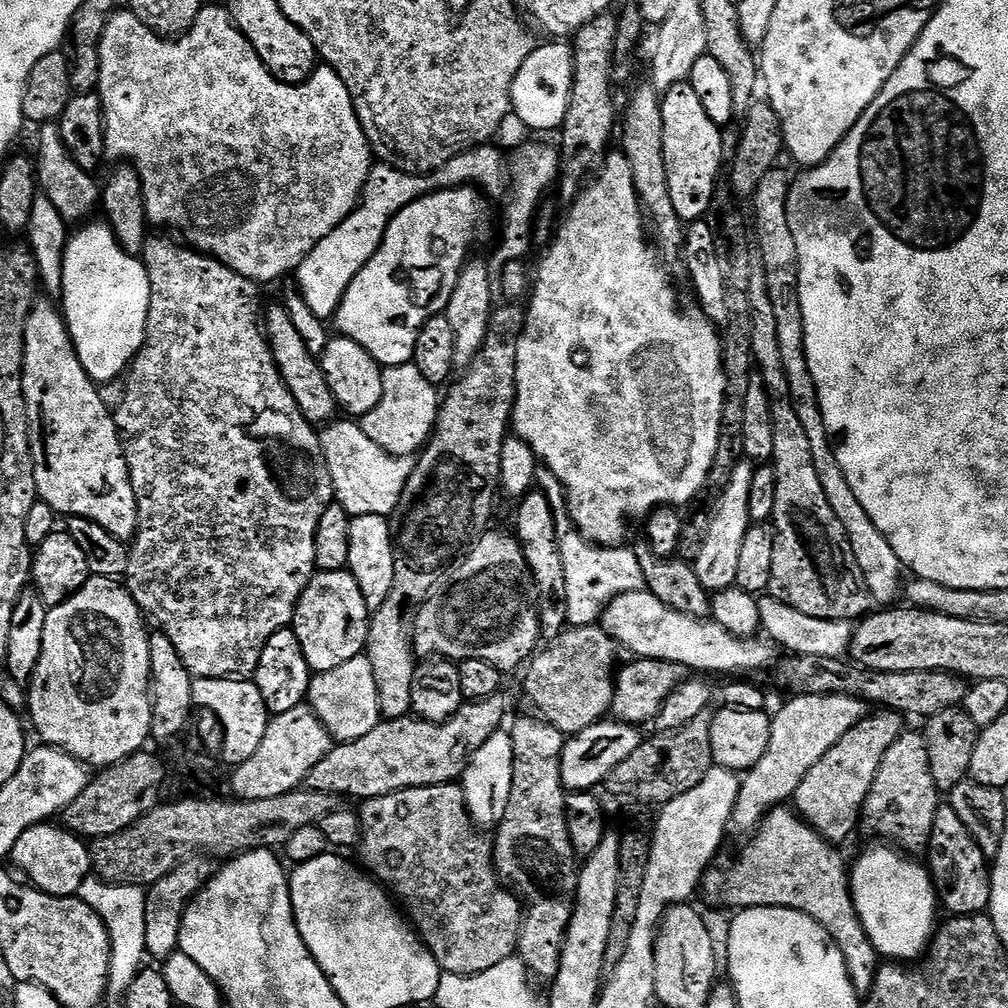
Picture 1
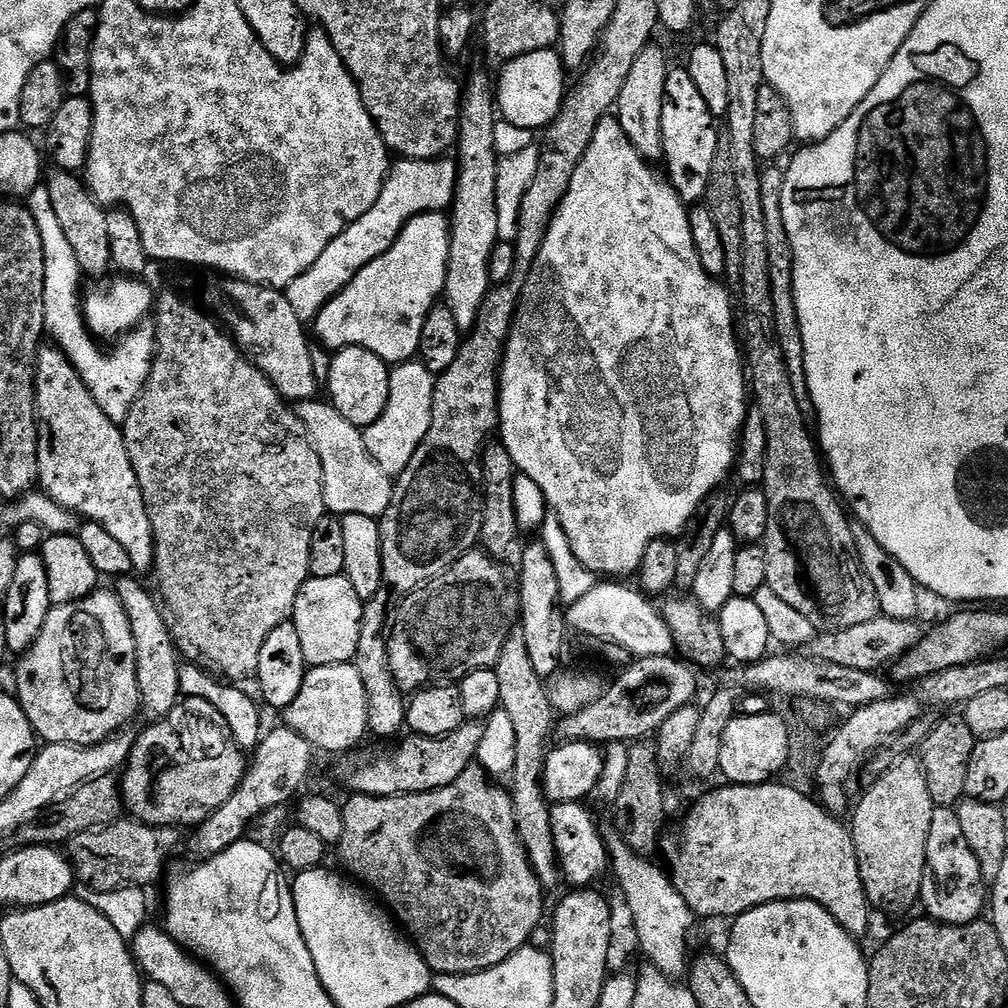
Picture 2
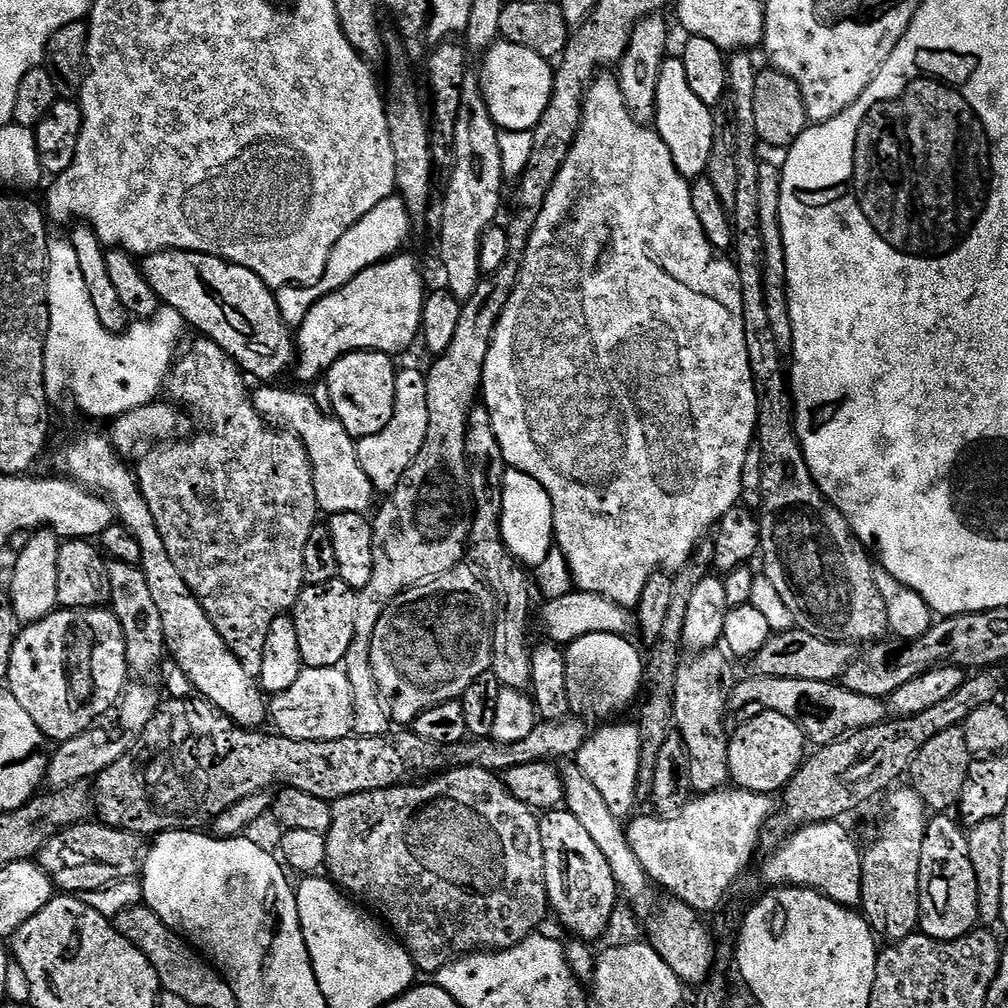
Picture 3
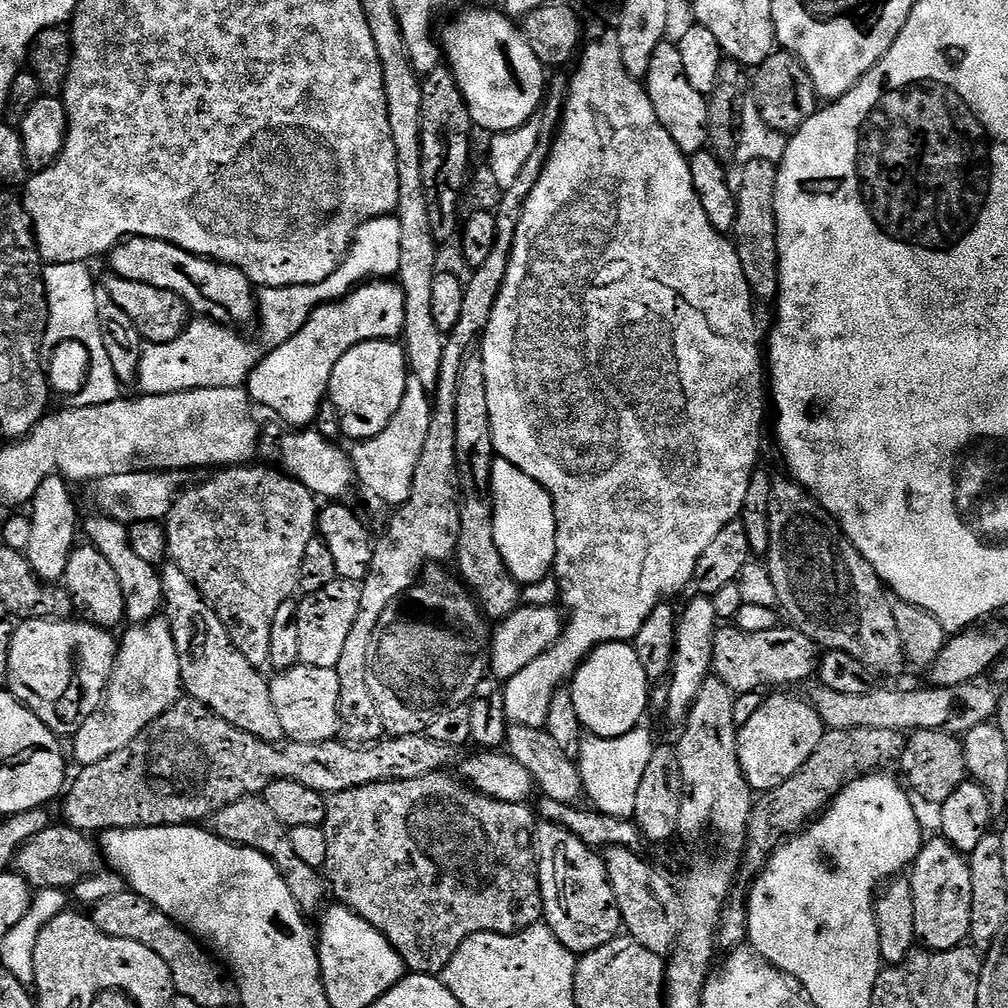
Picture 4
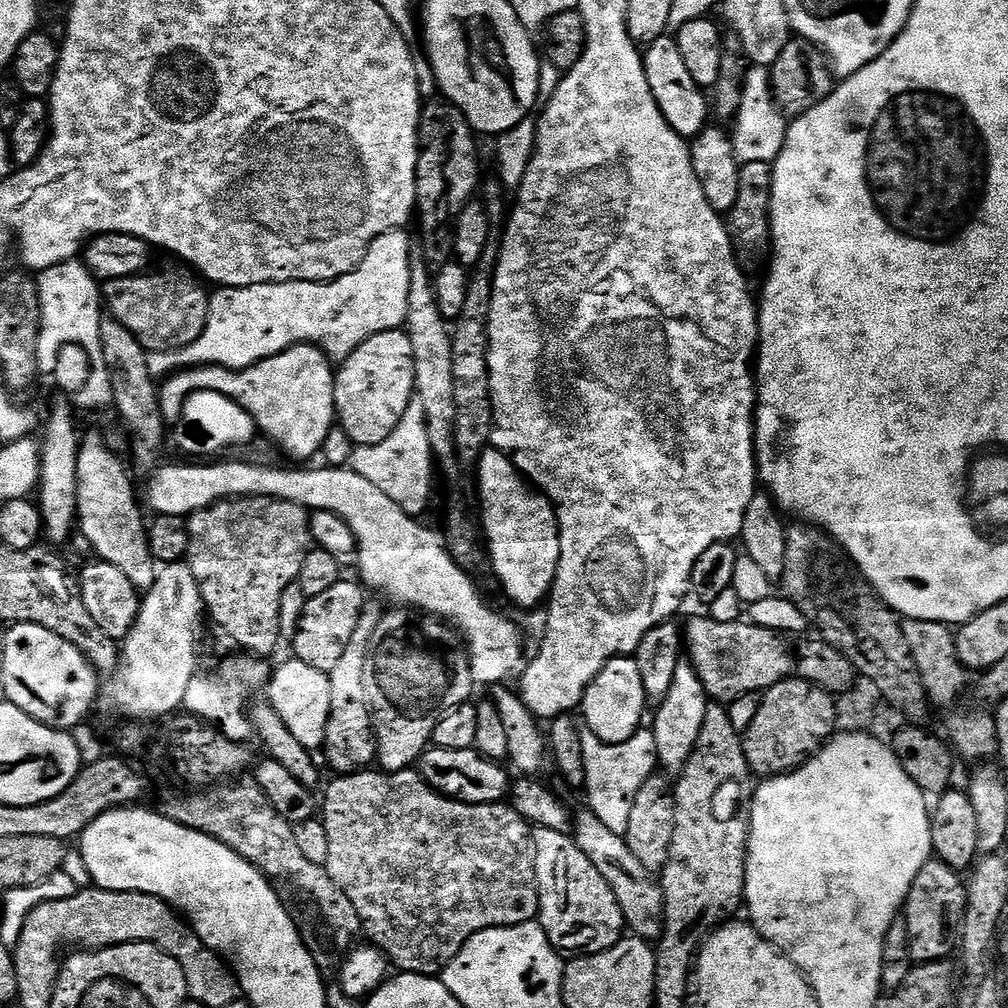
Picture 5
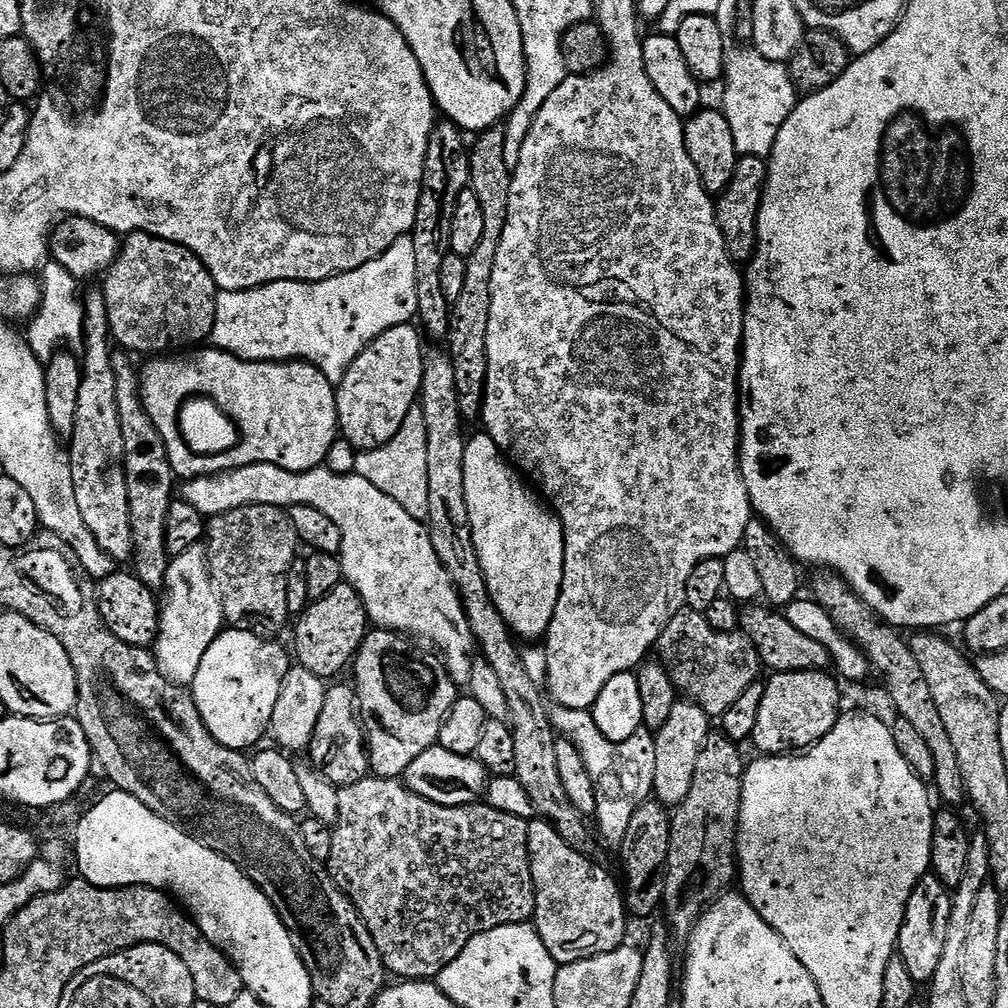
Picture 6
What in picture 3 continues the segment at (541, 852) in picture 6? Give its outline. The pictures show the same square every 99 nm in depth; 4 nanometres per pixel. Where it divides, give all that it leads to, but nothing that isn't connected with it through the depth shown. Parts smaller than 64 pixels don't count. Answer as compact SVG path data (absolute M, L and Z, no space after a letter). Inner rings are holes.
M561 806L539 817L542 849L545 851L545 890L551 911L566 931L588 942L605 935L610 916L618 903L614 870L606 862L606 854L598 850L594 838L578 823L578 818Z

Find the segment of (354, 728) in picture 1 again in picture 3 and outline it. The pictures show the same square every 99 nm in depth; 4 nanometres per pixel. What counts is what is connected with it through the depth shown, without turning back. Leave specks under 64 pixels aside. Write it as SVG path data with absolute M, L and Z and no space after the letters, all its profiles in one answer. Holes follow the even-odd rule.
M343 667L305 668L298 674L290 690L275 693L270 700L270 720L276 723L275 731L281 736L302 742L326 742L353 735L354 694L350 694L350 678L346 678Z

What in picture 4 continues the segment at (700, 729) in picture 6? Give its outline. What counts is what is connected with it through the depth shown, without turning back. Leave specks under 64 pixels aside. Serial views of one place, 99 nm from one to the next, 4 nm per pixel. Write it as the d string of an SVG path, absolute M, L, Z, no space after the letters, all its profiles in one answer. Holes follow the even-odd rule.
M696 596L685 606L684 612L679 613L676 622L676 649L672 655L672 671L666 680L668 690L668 707L666 716L677 722L683 721L688 715L688 711L694 704L694 698L698 696L698 690L702 688L702 682L707 676L713 675L712 670L712 639L716 636L718 621L714 614L714 606L707 596Z

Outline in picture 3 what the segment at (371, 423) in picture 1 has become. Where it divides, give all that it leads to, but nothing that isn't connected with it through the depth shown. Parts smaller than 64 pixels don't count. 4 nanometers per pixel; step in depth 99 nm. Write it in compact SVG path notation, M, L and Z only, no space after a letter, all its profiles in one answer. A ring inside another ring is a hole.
M401 367L396 374L394 386L394 414L386 427L378 430L378 434L361 436L356 440L356 453L362 470L366 470L366 478L370 478L373 489L377 493L393 492L402 482L402 474L418 458L418 450L422 450L422 442L426 442L426 426L430 426L430 410L426 410L426 375L416 368Z

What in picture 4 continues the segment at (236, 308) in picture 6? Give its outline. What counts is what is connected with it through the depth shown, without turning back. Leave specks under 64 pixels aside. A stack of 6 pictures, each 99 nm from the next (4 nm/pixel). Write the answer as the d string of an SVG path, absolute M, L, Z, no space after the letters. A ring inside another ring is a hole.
M395 215L379 216L368 220L357 230L352 237L352 244L348 248L348 255L326 278L317 284L306 286L294 286L293 288L260 288L258 292L258 324L260 320L260 332L268 343L269 349L282 346L312 316L315 308L323 304L330 304L334 300L340 300L347 296L355 288L361 287L365 282L375 281L377 278L392 278L398 270L398 257L402 254L402 226ZM192 318L178 338L165 344L148 344L140 353L139 391L146 396L165 396L175 392L193 392L199 388L238 388L247 385L248 375L260 363L262 356L256 352L236 352L236 336L232 332L235 331L231 327L214 320Z

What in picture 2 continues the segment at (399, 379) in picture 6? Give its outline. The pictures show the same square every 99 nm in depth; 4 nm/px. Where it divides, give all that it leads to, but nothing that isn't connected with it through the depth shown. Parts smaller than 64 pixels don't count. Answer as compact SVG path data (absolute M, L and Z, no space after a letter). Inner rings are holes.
M341 348L332 357L329 380L326 385L327 399L355 428L368 428L386 410L390 396L390 368L383 356L365 348Z

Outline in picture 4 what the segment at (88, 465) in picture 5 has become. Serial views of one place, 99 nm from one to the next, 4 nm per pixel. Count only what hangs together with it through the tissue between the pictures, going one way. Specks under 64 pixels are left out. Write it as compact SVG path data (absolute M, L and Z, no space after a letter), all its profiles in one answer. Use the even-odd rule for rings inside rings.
M95 514L88 521L83 521L82 532L88 535L87 543L96 548L110 562L114 574L118 574L118 583L122 586L124 599L124 618L129 625L145 624L161 611L164 602L164 591L160 582L157 565L138 558L130 546L127 527L121 521L109 520L103 514Z

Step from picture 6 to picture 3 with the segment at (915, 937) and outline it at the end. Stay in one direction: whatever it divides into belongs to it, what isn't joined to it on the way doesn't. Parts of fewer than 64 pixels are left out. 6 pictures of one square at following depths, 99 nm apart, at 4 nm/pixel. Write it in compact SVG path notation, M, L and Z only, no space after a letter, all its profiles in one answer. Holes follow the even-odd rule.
M952 814L933 815L922 838L919 931L935 940L957 940L973 931L979 918L978 878L974 878L974 865L970 863L965 825Z

